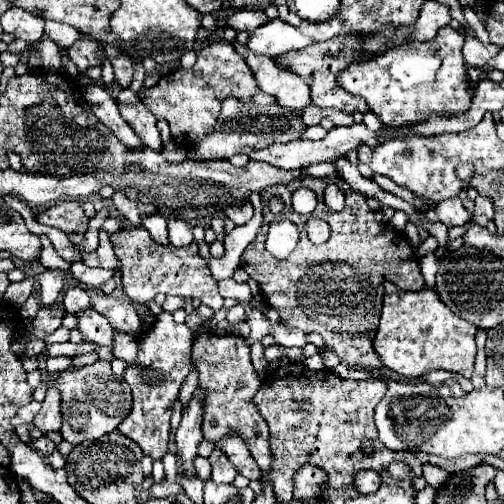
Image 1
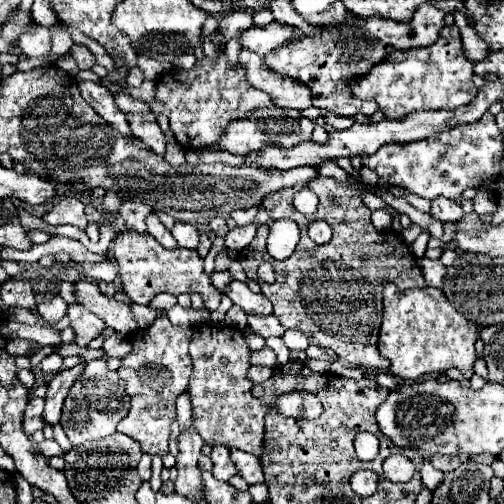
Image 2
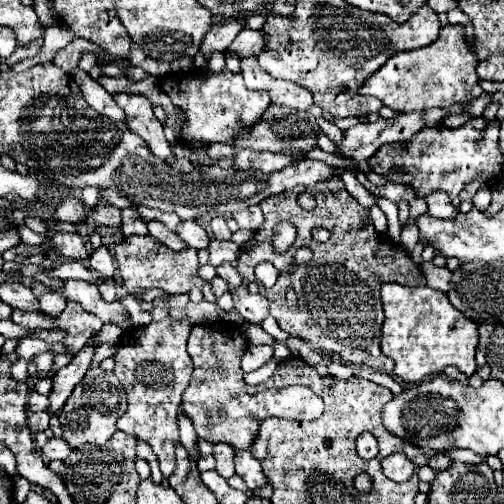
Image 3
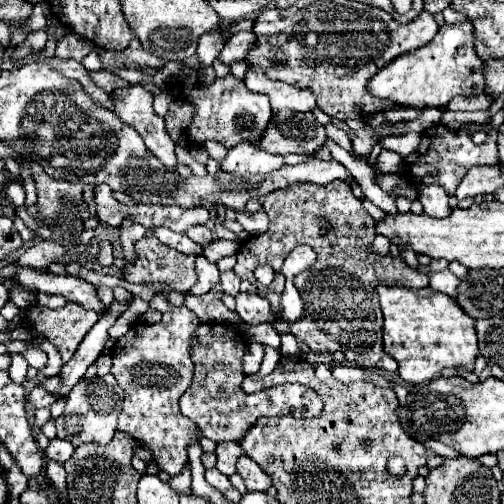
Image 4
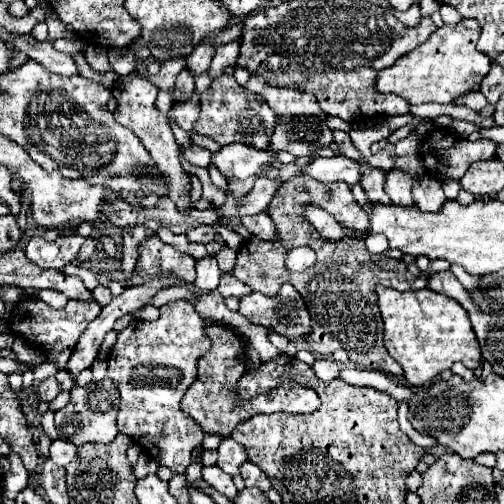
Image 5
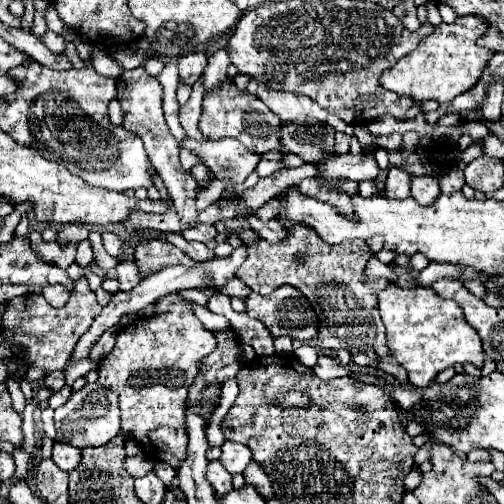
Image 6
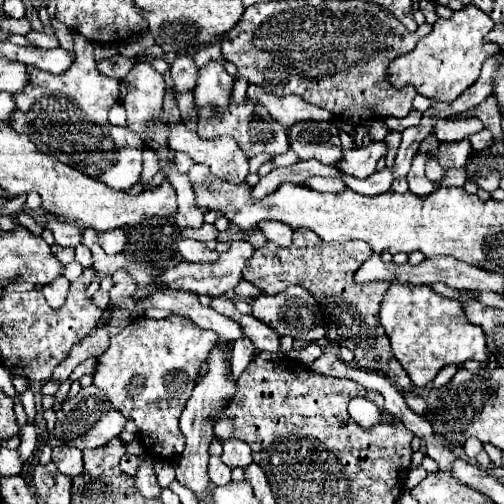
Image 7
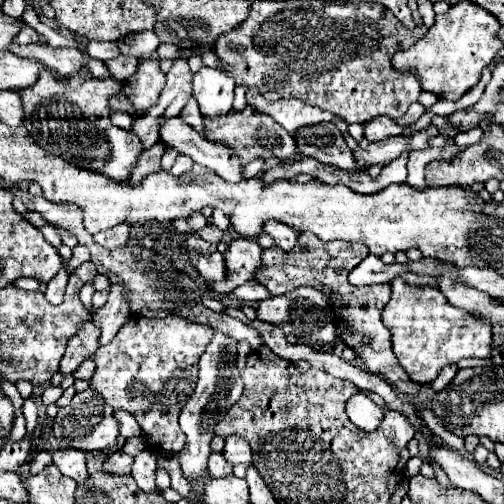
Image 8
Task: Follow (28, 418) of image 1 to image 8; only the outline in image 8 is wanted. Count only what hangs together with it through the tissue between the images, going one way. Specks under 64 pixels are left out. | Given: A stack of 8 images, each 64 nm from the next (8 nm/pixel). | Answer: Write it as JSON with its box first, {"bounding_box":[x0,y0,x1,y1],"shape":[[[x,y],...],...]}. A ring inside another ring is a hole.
{"bounding_box":[58,322,100,376],"shape":[[[90,322],[82,324],[80,332],[74,338],[70,338],[68,348],[66,348],[66,354],[60,360],[58,372],[64,374],[64,376],[66,374],[72,374],[86,358],[92,358],[94,352],[100,348],[98,338],[100,338],[100,328],[96,328]]]}

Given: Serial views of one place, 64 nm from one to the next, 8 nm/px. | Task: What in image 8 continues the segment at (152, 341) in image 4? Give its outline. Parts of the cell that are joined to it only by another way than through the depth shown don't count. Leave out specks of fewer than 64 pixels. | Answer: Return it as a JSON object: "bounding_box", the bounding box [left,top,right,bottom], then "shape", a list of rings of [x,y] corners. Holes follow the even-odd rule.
{"bounding_box":[92,314,212,452],"shape":[[[176,314],[166,318],[132,316],[116,338],[94,354],[96,372],[92,386],[114,410],[130,412],[150,438],[150,446],[162,452],[180,452],[186,444],[178,426],[178,414],[196,386],[196,364],[212,338],[212,328]]]}

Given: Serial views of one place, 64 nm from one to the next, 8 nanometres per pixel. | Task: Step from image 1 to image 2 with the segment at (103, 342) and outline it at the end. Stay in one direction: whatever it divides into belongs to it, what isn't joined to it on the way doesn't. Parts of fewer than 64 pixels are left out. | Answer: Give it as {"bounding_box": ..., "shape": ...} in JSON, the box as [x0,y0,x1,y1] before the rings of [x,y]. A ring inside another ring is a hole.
{"bounding_box":[68,304,106,346],"shape":[[[82,304],[68,306],[68,316],[72,320],[72,328],[76,332],[76,344],[78,346],[88,346],[90,340],[98,338],[106,330],[104,320],[100,320],[96,314],[84,310]]]}

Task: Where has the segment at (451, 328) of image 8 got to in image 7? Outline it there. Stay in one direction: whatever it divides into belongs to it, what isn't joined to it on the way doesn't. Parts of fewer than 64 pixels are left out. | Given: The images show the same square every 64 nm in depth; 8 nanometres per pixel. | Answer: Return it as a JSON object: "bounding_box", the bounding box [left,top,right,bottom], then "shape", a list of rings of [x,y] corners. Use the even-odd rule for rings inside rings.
{"bounding_box":[380,282,488,388],"shape":[[[392,282],[380,304],[380,322],[390,338],[394,358],[402,364],[412,384],[418,388],[430,384],[434,376],[448,364],[488,360],[484,330],[468,324],[468,318],[456,300],[438,296],[430,286]]]}

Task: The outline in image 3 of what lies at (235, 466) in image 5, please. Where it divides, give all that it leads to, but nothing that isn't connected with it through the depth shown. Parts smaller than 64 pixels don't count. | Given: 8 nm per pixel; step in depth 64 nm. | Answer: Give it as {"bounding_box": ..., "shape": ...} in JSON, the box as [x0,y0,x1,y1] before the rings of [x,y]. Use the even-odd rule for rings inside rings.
{"bounding_box":[214,444,234,478],"shape":[[[216,444],[214,446],[214,458],[216,458],[216,472],[222,478],[230,478],[234,476],[234,448],[230,448],[228,444]]]}

